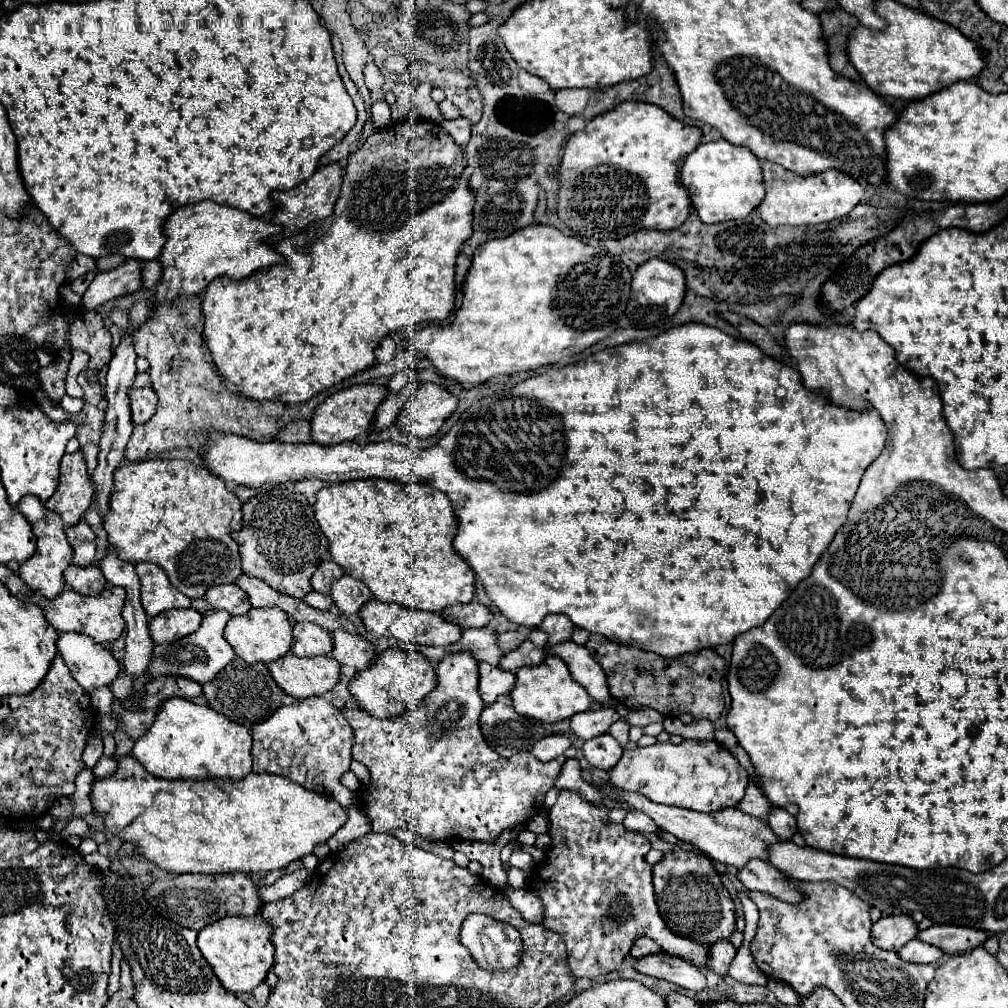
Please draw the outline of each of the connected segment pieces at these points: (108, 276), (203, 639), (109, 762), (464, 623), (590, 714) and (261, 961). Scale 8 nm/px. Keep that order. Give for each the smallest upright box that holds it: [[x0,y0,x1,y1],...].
[[83,259,141,309],[147,611,235,685],[95,755,117,779],[441,601,491,629],[571,707,619,741],[197,917,273,993]]

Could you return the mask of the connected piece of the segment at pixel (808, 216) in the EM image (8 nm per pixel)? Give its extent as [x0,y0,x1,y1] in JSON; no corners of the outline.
[757,159,865,227]

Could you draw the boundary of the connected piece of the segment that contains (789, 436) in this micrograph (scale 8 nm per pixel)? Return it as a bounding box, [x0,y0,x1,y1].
[201,323,887,657]

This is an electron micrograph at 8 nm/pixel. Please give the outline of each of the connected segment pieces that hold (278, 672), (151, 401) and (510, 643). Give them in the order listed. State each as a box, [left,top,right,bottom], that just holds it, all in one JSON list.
[[271,653,339,699],[131,387,157,425],[497,629,527,655]]

